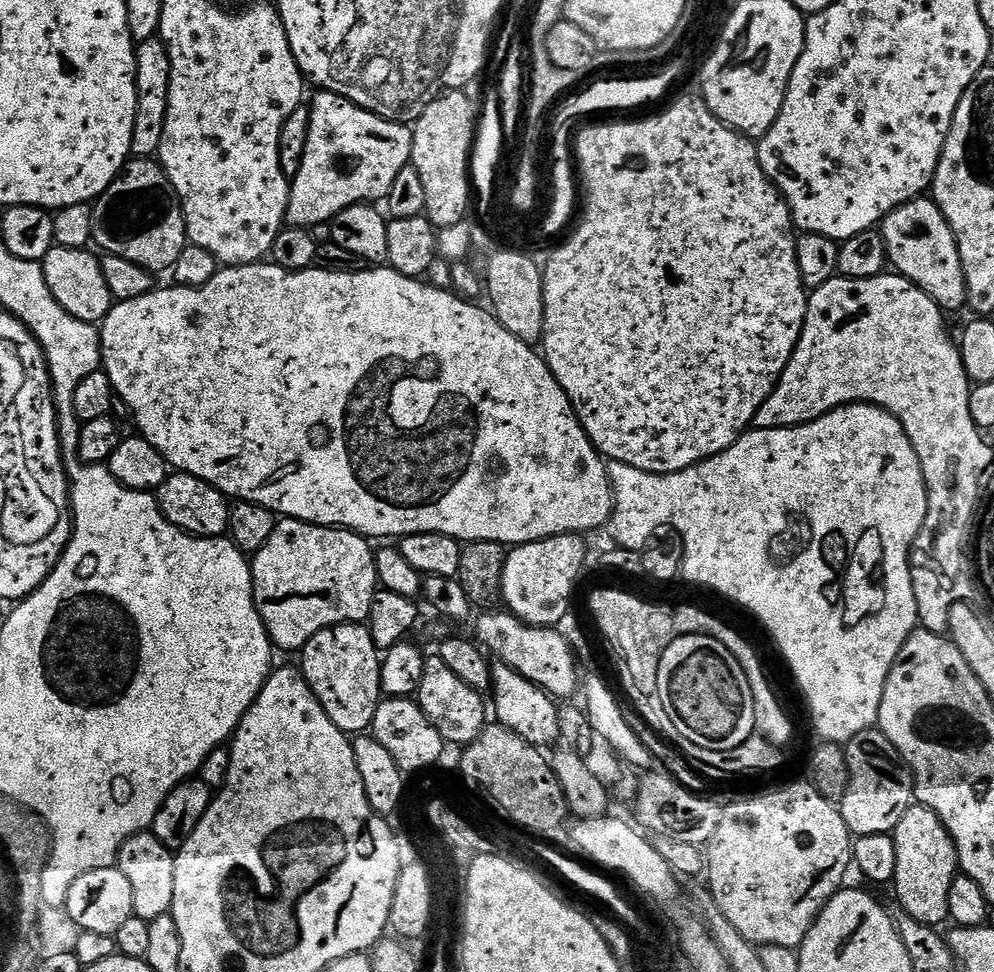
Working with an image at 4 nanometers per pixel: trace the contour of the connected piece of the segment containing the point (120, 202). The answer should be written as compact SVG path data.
M152 158L129 159L116 176L116 181L92 204L92 217L92 238L97 249L104 248L102 250L105 253L128 259L142 268L147 268L153 274L167 273L171 270L178 262L178 254L182 254L184 247L190 243L180 197L176 195L164 169Z

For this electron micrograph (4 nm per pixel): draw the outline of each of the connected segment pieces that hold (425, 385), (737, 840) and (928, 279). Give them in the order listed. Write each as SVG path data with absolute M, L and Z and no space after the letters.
M271 262L258 264L238 264L235 266L221 267L210 282L201 288L172 288L157 287L128 301L113 303L108 311L108 317L99 325L100 329L100 359L102 371L108 375L112 383L113 393L124 399L126 407L132 411L136 419L139 435L144 437L150 446L154 446L167 459L169 465L177 472L189 472L191 476L197 476L213 484L219 492L229 498L254 502L258 506L266 506L277 517L290 520L304 520L307 524L322 524L329 528L346 528L360 533L365 538L372 536L396 536L403 538L422 534L423 532L437 532L443 536L452 536L461 542L474 540L489 540L505 546L517 544L529 544L535 540L545 540L551 536L571 536L573 534L589 534L595 528L603 529L612 517L612 484L608 480L608 464L605 457L601 456L592 445L592 439L584 433L584 428L576 419L576 412L562 386L554 378L554 374L548 368L543 355L533 345L522 342L506 330L496 321L495 315L487 307L479 308L476 302L469 302L456 295L455 291L436 288L433 284L423 279L411 280L409 276L398 274L393 268L387 266L372 266L366 272L327 272L325 268L313 266L301 272L287 272L285 268Z
M803 782L804 784L788 784L785 788L776 788L773 792L764 792L761 796L752 796L749 800L740 800L737 804L732 804L729 808L725 807L720 814L720 820L716 824L714 834L709 838L706 845L706 879L708 878L708 888L712 891L710 896L711 903L718 906L718 910L722 910L722 914L726 914L726 918L734 926L734 930L738 930L738 934L742 934L742 938L746 938L746 942L755 944L757 946L786 946L787 948L799 949L800 943L806 938L806 934L814 926L814 922L818 918L818 914L822 911L826 905L830 902L830 898L834 898L834 894L840 891L841 888L845 887L846 880L844 875L847 874L848 868L853 867L854 861L852 858L852 846L854 843L854 837L851 830L846 826L846 822L842 818L839 807L833 801L822 798L822 794L818 794L818 790L814 790L814 786L810 782Z
M917 198L898 206L882 221L882 231L891 267L899 275L914 282L945 313L951 314L967 305L962 258L954 234L935 200Z

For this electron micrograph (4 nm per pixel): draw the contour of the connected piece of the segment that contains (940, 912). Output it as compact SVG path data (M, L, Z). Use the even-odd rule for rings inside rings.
M917 803L902 814L902 822L898 822L891 837L894 854L898 854L892 884L896 888L896 900L900 903L899 911L923 924L940 926L948 920L950 886L954 886L960 866L955 844L942 826L938 814Z

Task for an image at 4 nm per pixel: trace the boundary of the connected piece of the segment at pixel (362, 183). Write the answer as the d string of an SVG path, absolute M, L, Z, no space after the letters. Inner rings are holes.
M320 90L315 94L317 96L310 101L312 117L310 118L310 138L306 140L306 154L302 154L302 166L298 166L298 174L291 177L290 180L292 189L290 190L287 219L287 223L293 228L307 228L309 230L312 229L315 224L327 224L335 220L339 212L355 204L383 201L385 197L387 197L390 186L394 186L394 178L398 178L398 173L400 173L403 168L409 167L412 158L412 129L409 125L383 120L378 114L367 112L365 108L360 108L357 104L350 102L344 96L338 95L337 92Z

